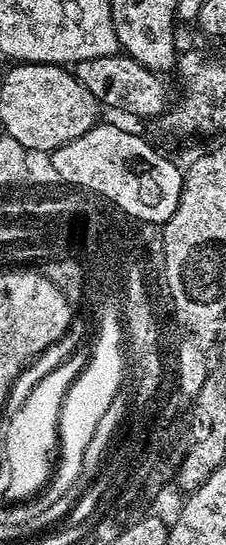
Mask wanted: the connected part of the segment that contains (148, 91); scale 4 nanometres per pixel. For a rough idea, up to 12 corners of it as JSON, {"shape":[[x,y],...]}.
{"shape":[[125,54],[88,58],[74,76],[103,109],[161,117],[161,75]]}

